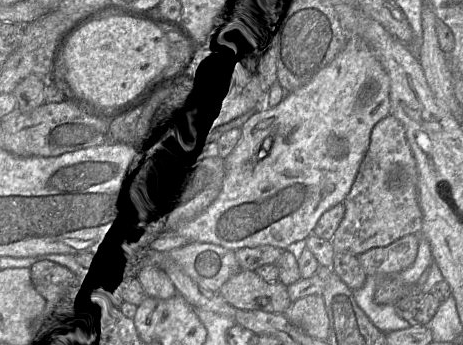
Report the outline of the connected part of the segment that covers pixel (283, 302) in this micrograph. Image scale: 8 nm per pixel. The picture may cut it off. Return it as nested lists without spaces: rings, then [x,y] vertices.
[[[240,270],[222,285],[218,294],[237,310],[285,314],[293,303],[287,286],[265,282],[254,271]]]

